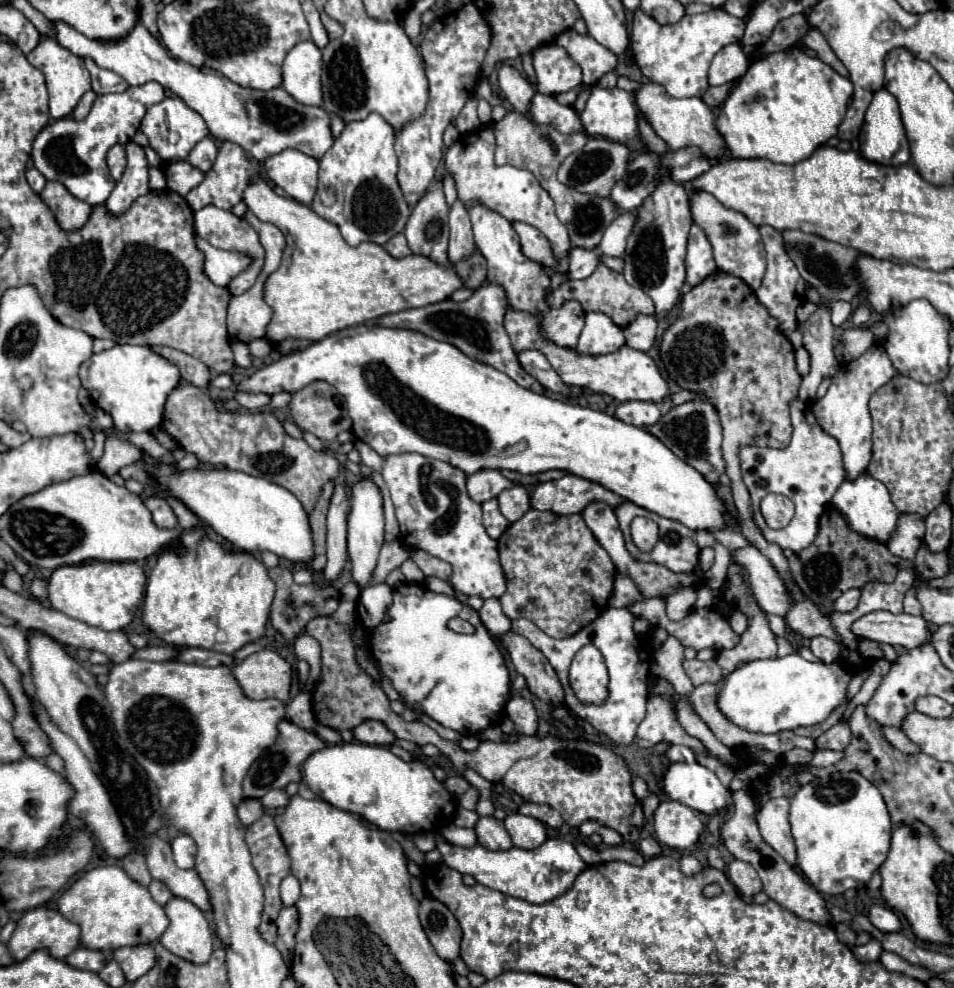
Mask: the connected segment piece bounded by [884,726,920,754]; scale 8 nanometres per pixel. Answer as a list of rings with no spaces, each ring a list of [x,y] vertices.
[[[886,726],[886,728],[884,728],[884,736],[886,736],[886,740],[888,740],[894,748],[898,748],[898,750],[904,752],[904,754],[920,754],[920,746],[916,746],[900,728]]]

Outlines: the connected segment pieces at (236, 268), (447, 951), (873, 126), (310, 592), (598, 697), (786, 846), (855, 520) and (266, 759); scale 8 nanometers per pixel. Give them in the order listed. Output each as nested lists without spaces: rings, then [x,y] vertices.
[[[196,236],[196,246],[204,252],[204,274],[216,286],[228,286],[236,274],[248,268],[248,258],[244,254],[218,250],[200,236]]]
[[[424,898],[420,904],[420,922],[436,954],[446,962],[454,962],[460,956],[462,940],[462,930],[454,914],[442,902]]]
[[[878,90],[866,110],[866,118],[860,130],[860,154],[862,158],[874,162],[874,164],[882,164],[882,166],[900,166],[900,164],[908,164],[910,162],[910,150],[908,150],[908,140],[904,134],[904,126],[900,120],[900,110],[898,110],[898,102],[896,98],[886,90]]]
[[[270,568],[270,578],[276,584],[276,596],[272,602],[272,610],[270,610],[270,622],[272,628],[282,634],[284,638],[292,640],[296,636],[300,636],[306,628],[306,624],[316,618],[316,616],[330,616],[336,612],[338,602],[340,602],[340,592],[332,586],[332,584],[308,584],[308,586],[300,586],[294,582],[292,572],[288,568]]]
[[[584,646],[572,660],[570,668],[570,684],[574,694],[582,702],[604,702],[608,694],[608,672],[604,666],[604,658],[600,650],[594,646]]]
[[[786,798],[768,800],[758,812],[758,828],[766,844],[770,844],[790,866],[796,866],[796,846],[788,822],[790,802]]]
[[[862,472],[854,480],[844,480],[832,498],[832,506],[846,518],[848,526],[864,538],[872,538],[886,544],[888,538],[892,538],[892,534],[896,532],[900,512],[892,504],[888,488],[880,480],[872,478],[868,472]]]
[[[282,720],[278,724],[278,738],[274,742],[274,746],[270,746],[266,752],[262,752],[258,756],[258,760],[250,766],[246,778],[244,778],[244,798],[262,798],[264,792],[268,792],[270,788],[286,788],[286,784],[290,782],[300,782],[302,780],[302,770],[300,766],[306,762],[306,758],[310,754],[314,754],[316,750],[324,748],[324,740],[320,740],[314,732],[308,732],[296,724],[292,724],[290,720]]]

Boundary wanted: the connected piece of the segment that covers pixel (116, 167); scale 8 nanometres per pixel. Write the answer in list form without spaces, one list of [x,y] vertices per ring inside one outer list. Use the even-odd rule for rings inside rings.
[[[116,144],[108,152],[108,168],[114,180],[120,180],[126,168],[126,148],[125,145]]]

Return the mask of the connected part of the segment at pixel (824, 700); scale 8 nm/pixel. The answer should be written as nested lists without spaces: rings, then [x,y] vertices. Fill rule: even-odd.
[[[796,652],[784,658],[756,660],[734,670],[724,680],[718,694],[718,708],[736,726],[748,732],[772,734],[796,730],[800,726],[822,724],[840,704],[848,702],[850,680],[852,672],[842,664],[808,662]]]

